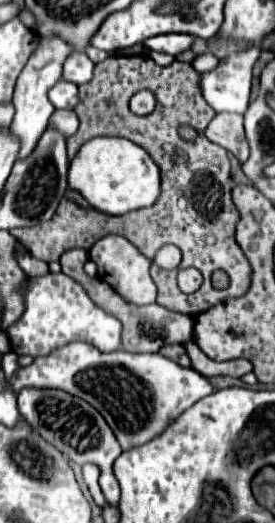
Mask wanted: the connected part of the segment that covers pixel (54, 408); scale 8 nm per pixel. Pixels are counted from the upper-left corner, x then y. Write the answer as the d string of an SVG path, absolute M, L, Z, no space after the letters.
M22 388L18 396L18 404L20 404L20 414L46 442L56 446L62 454L66 454L76 464L92 462L100 466L102 494L108 506L118 506L120 486L112 474L112 464L122 454L122 450L120 450L120 444L116 444L116 438L108 428L108 424L102 420L100 412L94 410L86 400L80 400L56 388Z

